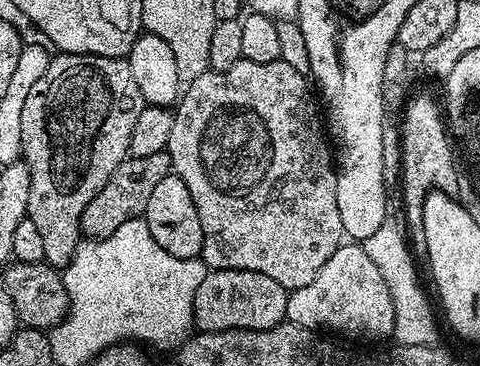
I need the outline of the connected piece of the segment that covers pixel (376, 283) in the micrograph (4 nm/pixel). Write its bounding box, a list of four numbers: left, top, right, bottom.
[286,244,394,344]

